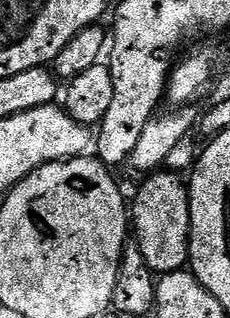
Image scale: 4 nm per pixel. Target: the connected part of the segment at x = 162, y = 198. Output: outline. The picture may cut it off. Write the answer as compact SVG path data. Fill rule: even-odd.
M172 172L150 173L144 180L146 182L137 190L137 199L131 202L131 226L135 234L137 230L135 243L154 275L184 270L189 260L189 192L186 183L180 173Z

